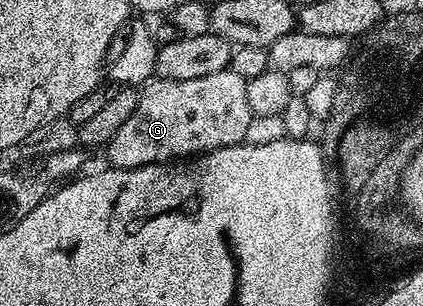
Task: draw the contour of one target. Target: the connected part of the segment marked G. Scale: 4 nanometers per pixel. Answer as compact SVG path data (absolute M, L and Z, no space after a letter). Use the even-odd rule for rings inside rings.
M225 71L189 81L153 79L143 86L134 115L106 146L107 164L114 169L163 165L177 159L192 159L222 147L239 145L250 127L253 111L246 97L247 80Z

